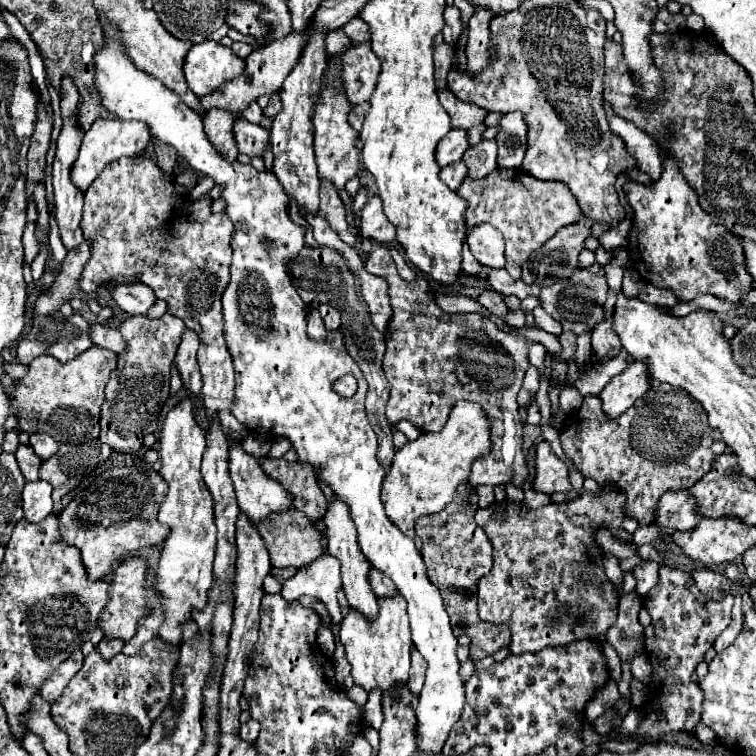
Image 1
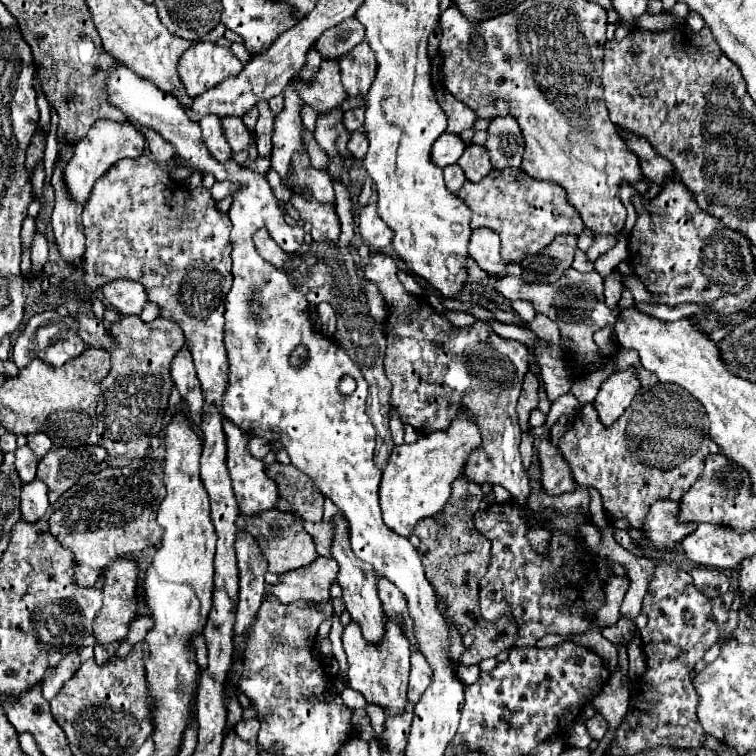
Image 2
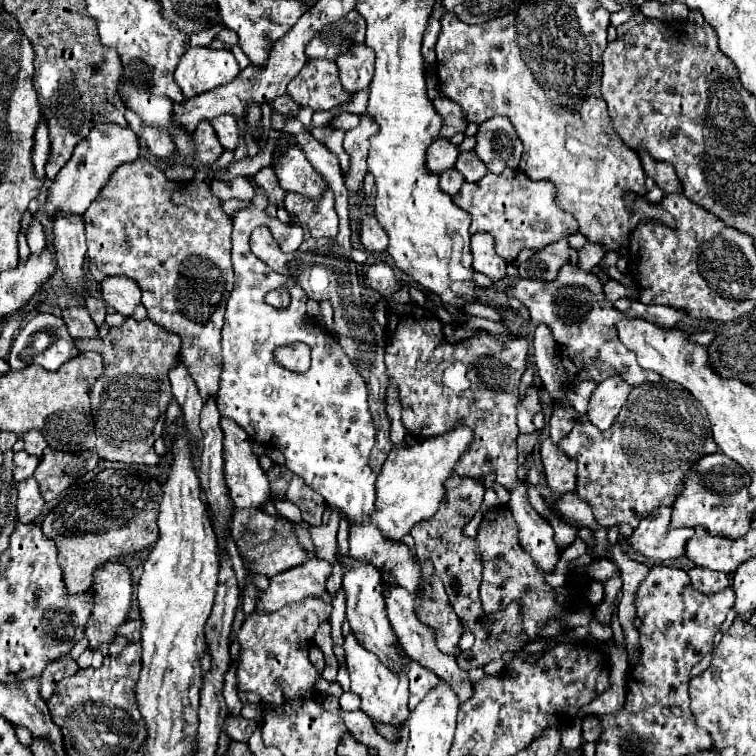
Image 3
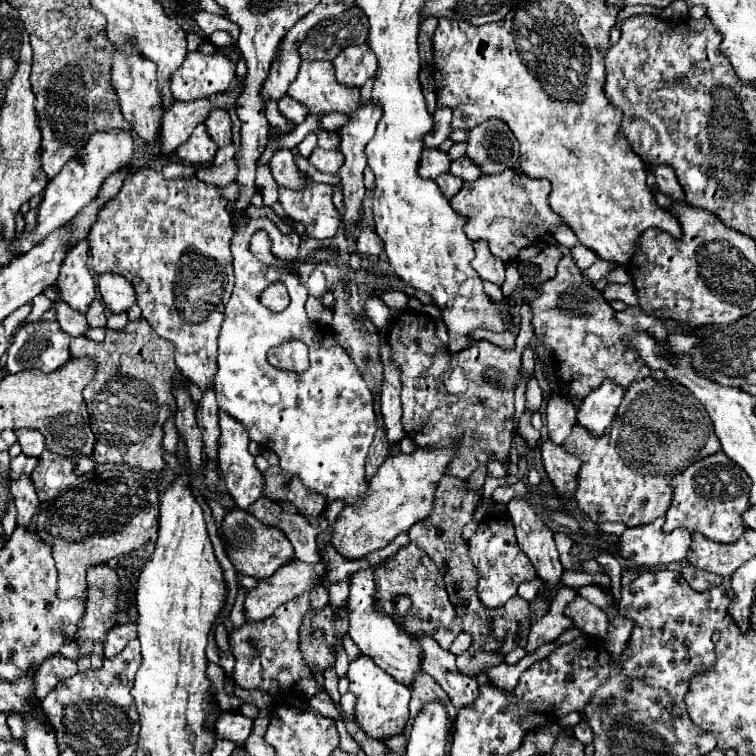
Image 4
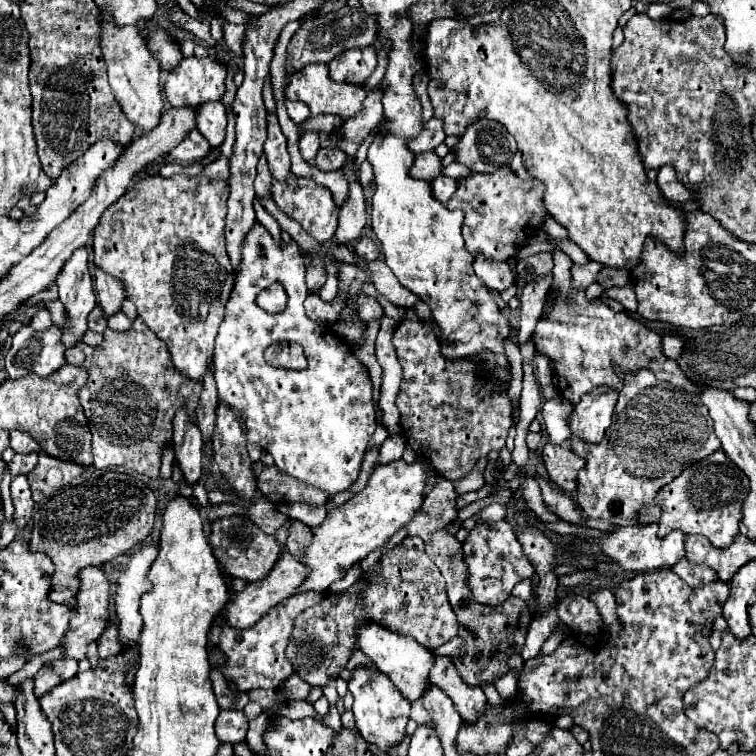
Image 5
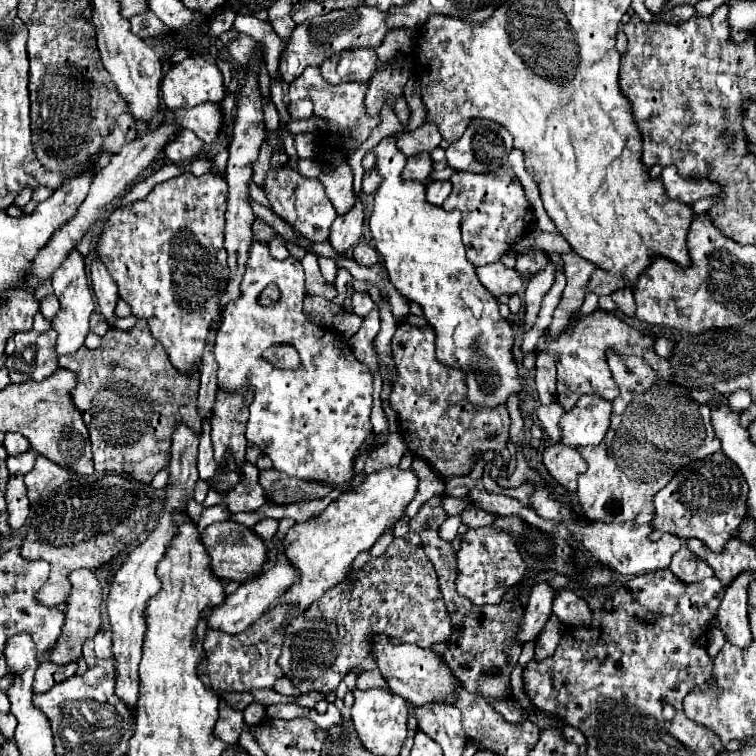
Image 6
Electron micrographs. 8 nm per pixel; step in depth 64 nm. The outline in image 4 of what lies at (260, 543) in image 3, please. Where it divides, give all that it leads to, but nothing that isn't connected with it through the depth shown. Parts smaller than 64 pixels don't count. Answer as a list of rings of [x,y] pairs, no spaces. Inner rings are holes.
[[[232,510],[226,514],[224,522],[222,522],[222,530],[226,534],[228,540],[228,558],[232,560],[234,568],[240,574],[248,574],[248,576],[256,576],[260,580],[266,580],[268,576],[272,576],[278,568],[286,566],[290,560],[294,560],[294,548],[288,540],[288,536],[270,524],[262,524],[256,516],[252,516],[246,510]]]

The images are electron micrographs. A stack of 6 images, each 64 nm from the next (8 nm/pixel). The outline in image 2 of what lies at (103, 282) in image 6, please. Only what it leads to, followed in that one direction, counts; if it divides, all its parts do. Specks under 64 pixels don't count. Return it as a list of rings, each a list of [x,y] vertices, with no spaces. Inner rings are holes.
[[[112,280],[102,286],[104,298],[120,312],[120,314],[140,314],[148,304],[148,294],[144,286],[132,280]]]

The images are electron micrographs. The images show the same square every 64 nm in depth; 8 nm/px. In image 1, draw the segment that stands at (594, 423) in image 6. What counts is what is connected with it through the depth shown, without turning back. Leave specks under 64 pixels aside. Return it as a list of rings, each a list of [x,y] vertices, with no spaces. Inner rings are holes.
[[[634,360],[622,374],[614,376],[610,384],[600,392],[604,412],[608,412],[608,416],[612,418],[620,416],[630,406],[634,406],[634,402],[642,398],[650,388],[652,382],[648,364],[644,360]]]

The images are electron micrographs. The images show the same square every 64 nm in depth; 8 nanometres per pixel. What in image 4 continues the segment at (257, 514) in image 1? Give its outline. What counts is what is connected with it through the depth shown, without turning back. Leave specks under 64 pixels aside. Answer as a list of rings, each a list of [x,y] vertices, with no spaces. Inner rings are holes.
[[[220,412],[220,430],[222,430],[222,436],[220,436],[220,452],[218,452],[218,460],[220,460],[220,472],[224,476],[224,482],[226,482],[226,488],[232,496],[232,500],[236,502],[238,508],[248,508],[250,504],[254,504],[260,496],[264,496],[264,476],[262,472],[256,468],[254,464],[254,456],[248,452],[248,444],[250,444],[250,438],[248,438],[248,432],[246,428],[238,422],[238,420],[232,420],[226,412]]]

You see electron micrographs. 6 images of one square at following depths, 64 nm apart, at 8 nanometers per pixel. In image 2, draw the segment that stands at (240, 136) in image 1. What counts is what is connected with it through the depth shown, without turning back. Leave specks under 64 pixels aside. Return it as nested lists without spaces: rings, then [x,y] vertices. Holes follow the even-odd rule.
[[[236,116],[224,118],[224,134],[228,136],[228,142],[232,146],[232,152],[250,150],[250,146],[258,142],[256,132],[254,130],[248,130],[246,124],[242,122],[242,118],[236,118]]]

